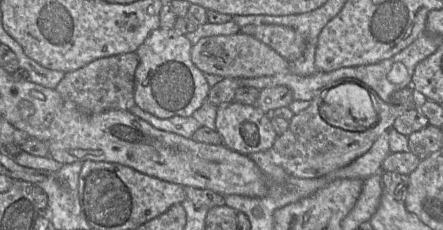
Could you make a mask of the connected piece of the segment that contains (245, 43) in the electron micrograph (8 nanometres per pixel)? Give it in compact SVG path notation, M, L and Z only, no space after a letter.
M242 32L232 35L214 35L192 44L190 51L194 65L204 74L220 78L255 78L291 71L291 63L262 41Z

